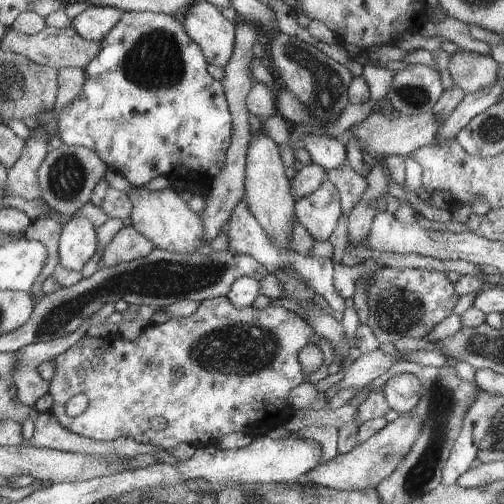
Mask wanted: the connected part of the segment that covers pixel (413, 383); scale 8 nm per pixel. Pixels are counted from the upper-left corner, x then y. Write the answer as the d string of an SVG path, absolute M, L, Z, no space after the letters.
M400 373L387 380L383 387L383 395L392 411L398 414L410 412L422 396L422 384L417 376Z

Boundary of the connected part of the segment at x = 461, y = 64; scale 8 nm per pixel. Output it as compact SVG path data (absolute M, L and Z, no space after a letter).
M462 49L461 52L454 53L452 56L450 55L449 70L453 82L456 86L460 86L460 88L466 92L466 95L478 92L478 90L484 90L484 88L496 84L499 80L496 76L496 72L498 72L498 63L492 56L484 56L483 54L478 54L478 52Z

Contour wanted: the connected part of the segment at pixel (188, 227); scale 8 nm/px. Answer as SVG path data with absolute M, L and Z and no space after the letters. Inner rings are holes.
M130 186L128 194L131 197L132 209L131 222L132 227L134 227L140 234L143 234L152 242L155 248L159 248L165 251L170 251L173 253L193 253L194 251L207 251L210 247L204 247L204 225L203 219L200 218L198 213L192 211L187 205L187 198L183 195L176 193L172 187L164 188L163 190L148 190L143 186Z

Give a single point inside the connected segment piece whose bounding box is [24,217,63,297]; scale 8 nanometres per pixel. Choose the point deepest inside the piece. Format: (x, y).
(48, 230)

